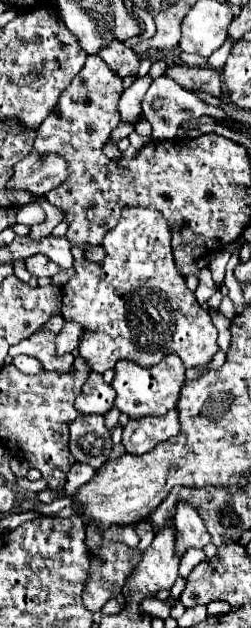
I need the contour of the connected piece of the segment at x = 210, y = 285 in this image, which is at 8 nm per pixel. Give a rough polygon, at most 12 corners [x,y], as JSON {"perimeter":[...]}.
{"perimeter":[[209,268],[199,270],[197,302],[205,304],[215,292]]}

